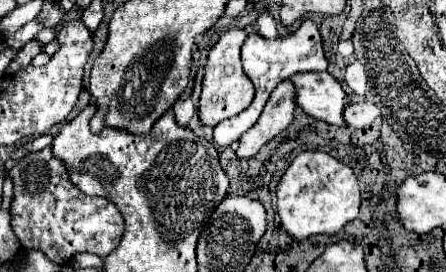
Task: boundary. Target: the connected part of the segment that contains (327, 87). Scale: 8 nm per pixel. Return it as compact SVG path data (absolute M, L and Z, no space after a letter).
M298 73L290 81L294 83L294 101L306 115L328 125L344 125L342 113L348 97L330 73Z

